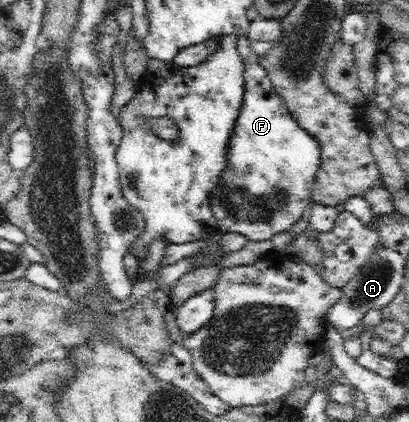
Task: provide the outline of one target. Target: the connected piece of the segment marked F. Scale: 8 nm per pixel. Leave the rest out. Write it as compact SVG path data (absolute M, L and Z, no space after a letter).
M243 41L239 50L245 65L244 99L228 145L228 166L211 194L211 211L223 234L237 232L249 240L268 240L279 232L291 230L293 224L307 216L308 206L312 204L311 192L321 166L320 143L292 118L251 46Z

